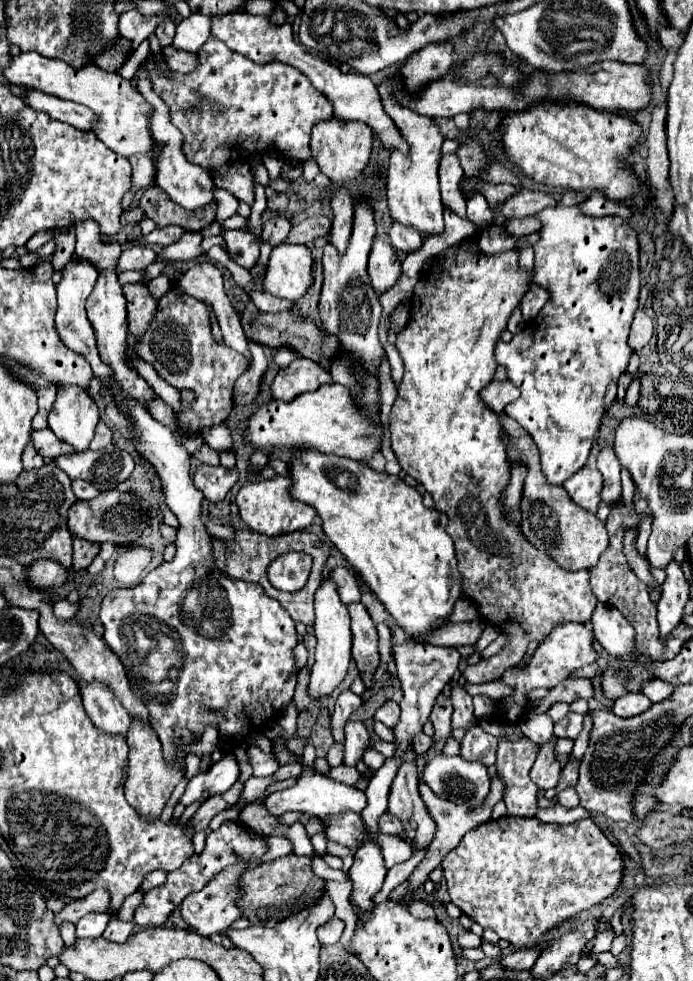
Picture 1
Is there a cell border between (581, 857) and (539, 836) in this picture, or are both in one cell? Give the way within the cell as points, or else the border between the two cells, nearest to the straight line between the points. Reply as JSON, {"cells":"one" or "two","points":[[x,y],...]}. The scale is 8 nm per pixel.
{"cells":"one","points":[[572,850]]}

